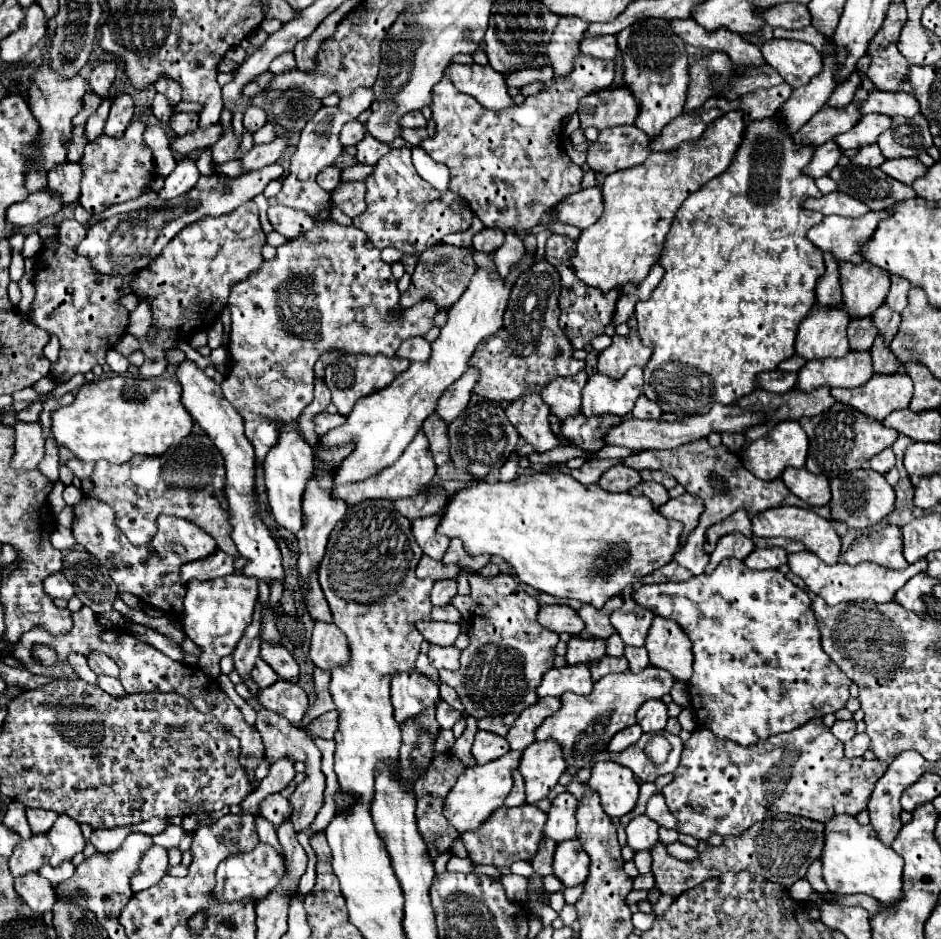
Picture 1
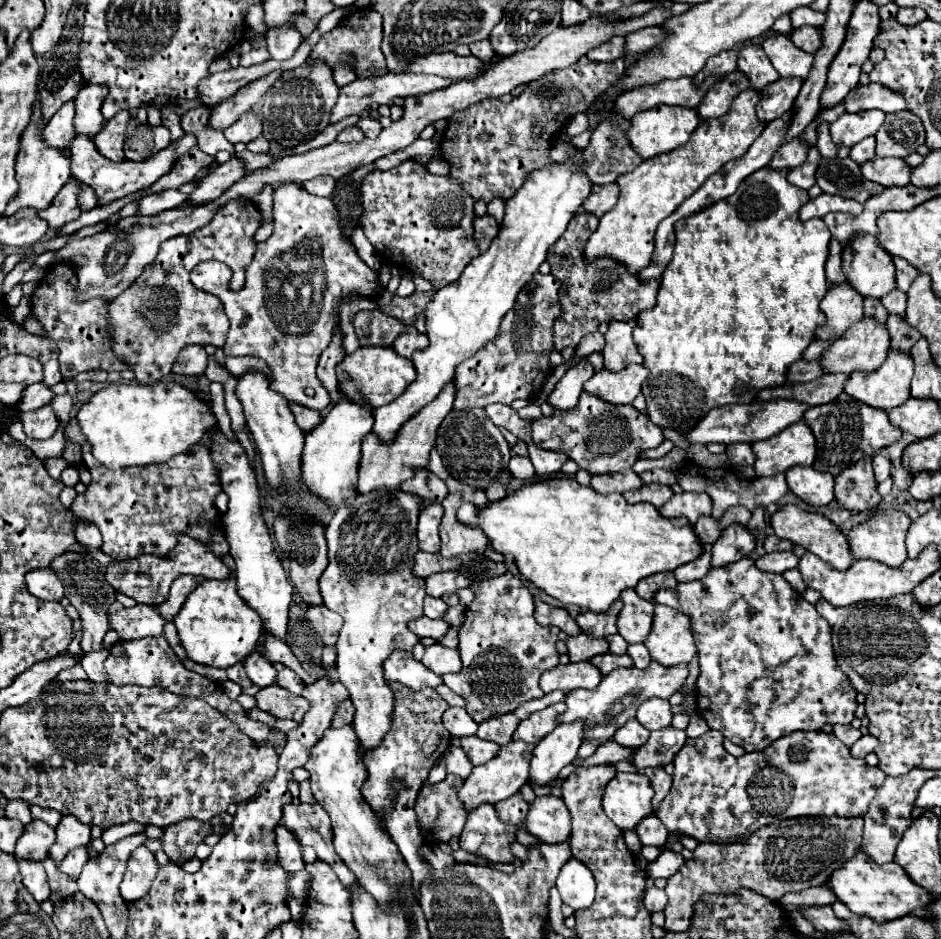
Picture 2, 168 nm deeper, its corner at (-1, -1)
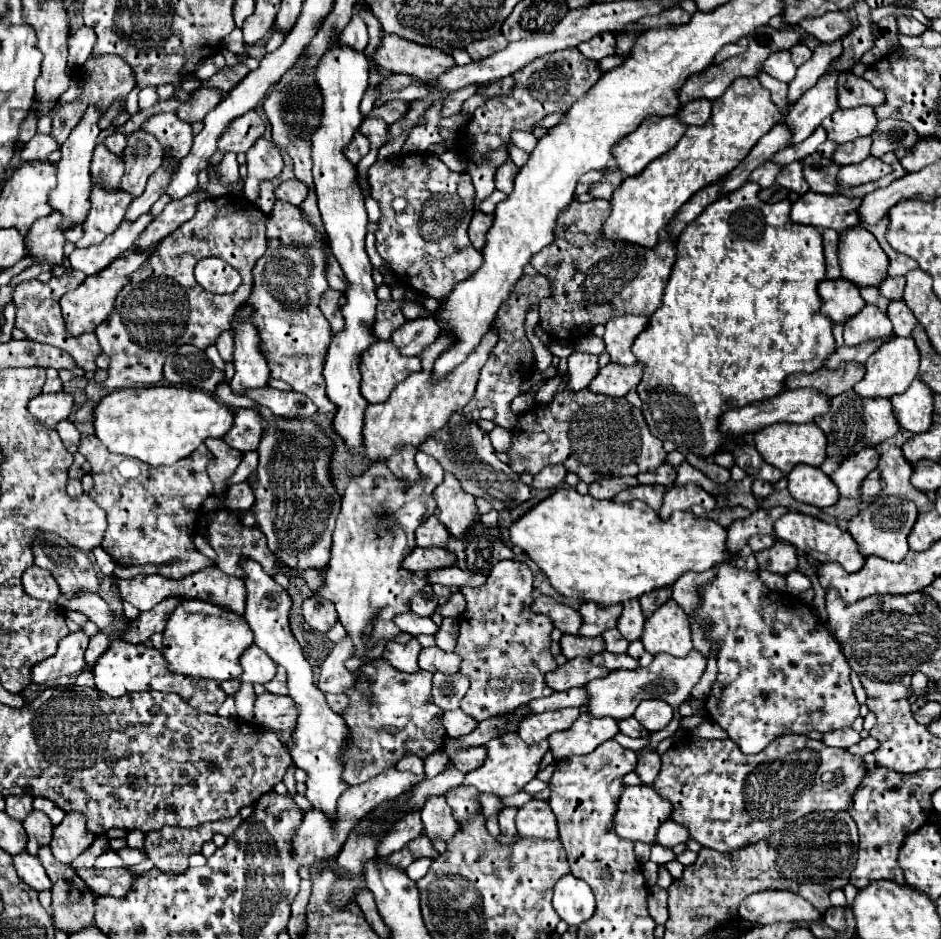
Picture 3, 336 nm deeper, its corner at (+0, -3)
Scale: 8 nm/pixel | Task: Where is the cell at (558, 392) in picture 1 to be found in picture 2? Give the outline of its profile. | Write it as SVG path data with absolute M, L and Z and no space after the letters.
M579 362L571 366L565 376L555 384L555 390L549 394L547 402L555 410L571 410L583 390L583 384L593 376L593 366L589 362Z

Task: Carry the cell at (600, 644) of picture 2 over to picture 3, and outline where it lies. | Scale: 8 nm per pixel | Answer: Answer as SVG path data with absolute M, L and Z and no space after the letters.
M562 634L560 648L568 660L576 658L576 656L588 656L590 658L590 656L604 650L604 640L602 640L602 636L582 638L582 636L572 636L572 634Z

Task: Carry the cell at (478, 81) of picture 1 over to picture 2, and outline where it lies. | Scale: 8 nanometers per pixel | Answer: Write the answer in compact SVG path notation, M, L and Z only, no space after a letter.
M453 52L447 54L429 54L429 56L419 56L411 66L411 72L419 74L435 74L443 76L451 82L467 82L467 80L477 80L479 74L483 74L483 62L475 56L455 56Z

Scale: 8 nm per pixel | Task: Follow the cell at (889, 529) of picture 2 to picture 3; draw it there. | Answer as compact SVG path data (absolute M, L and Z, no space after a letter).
M882 496L874 498L866 508L862 508L852 520L850 520L850 534L858 542L860 552L870 556L878 554L880 558L886 558L890 562L900 562L908 552L908 534L918 518L918 508L914 502L898 498L898 496Z

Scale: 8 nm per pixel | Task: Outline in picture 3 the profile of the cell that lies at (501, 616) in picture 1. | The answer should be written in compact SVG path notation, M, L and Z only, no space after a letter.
M500 560L492 568L486 584L482 584L480 588L464 586L464 588L460 588L460 592L466 600L466 610L458 618L460 634L458 634L458 644L456 644L454 652L462 658L460 672L470 678L470 690L460 702L462 710L476 720L486 720L486 718L492 718L502 712L514 712L518 706L522 706L534 698L550 696L554 690L550 690L546 686L544 676L546 676L546 672L552 672L558 666L554 656L550 654L550 632L552 632L554 624L550 622L550 618L534 614L530 610L530 606L534 602L530 568L516 560Z

